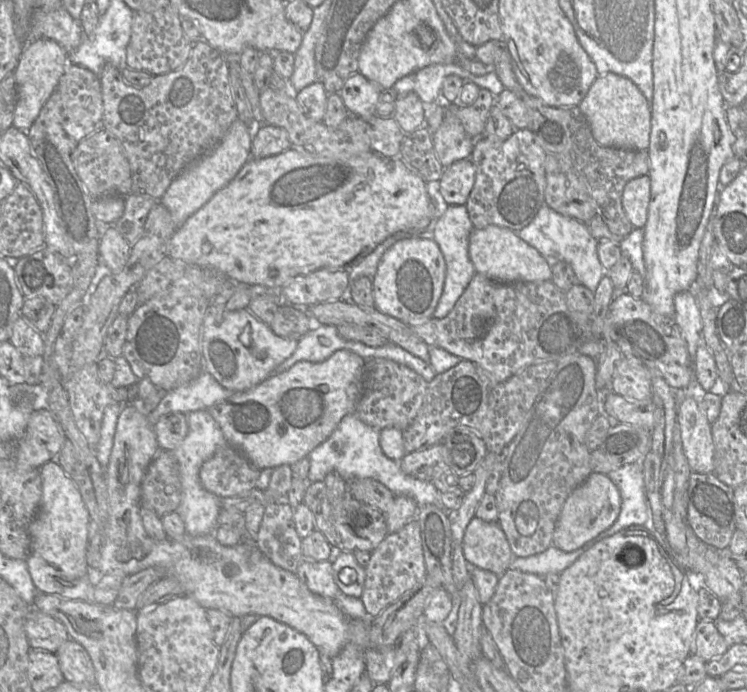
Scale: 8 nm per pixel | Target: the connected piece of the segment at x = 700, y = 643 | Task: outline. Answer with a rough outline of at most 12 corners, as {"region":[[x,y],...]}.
{"region":[[699,619],[692,653],[708,662],[730,646],[715,621]]}

